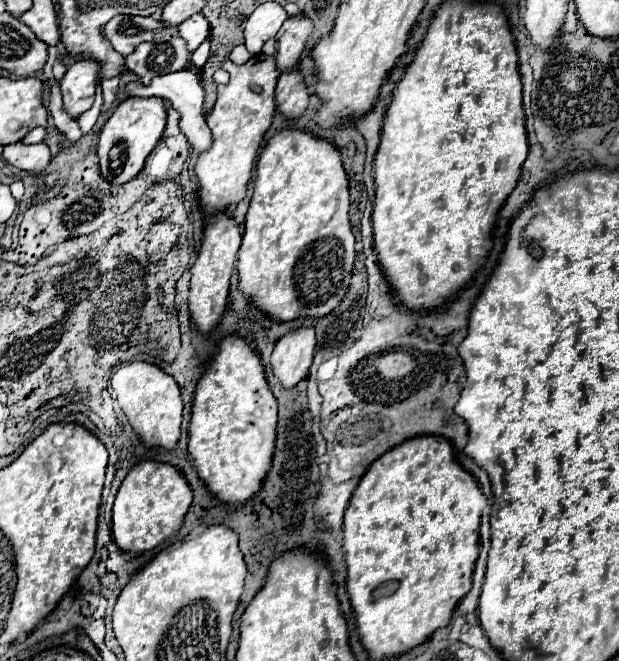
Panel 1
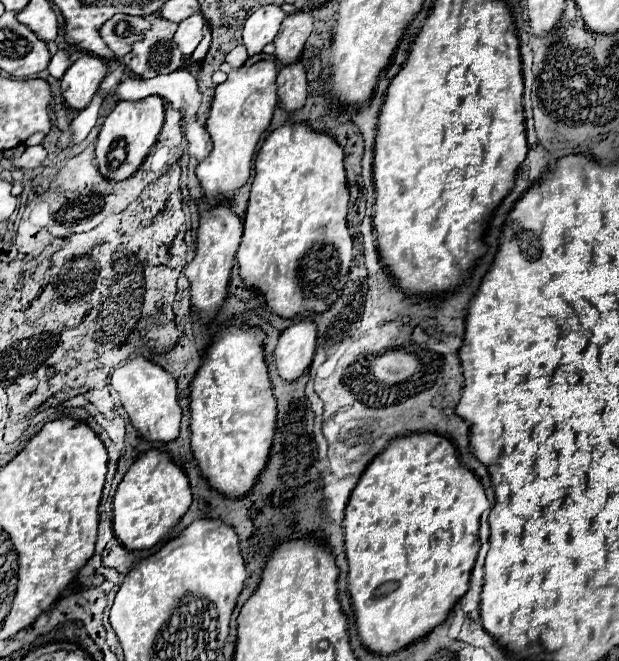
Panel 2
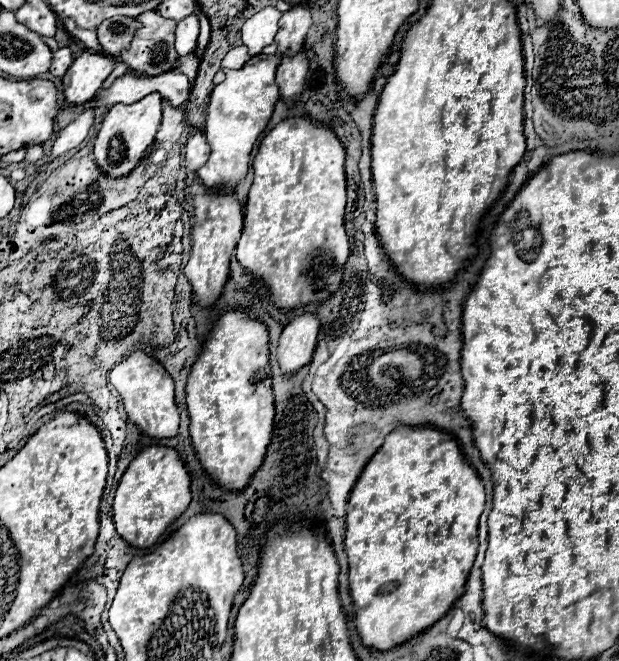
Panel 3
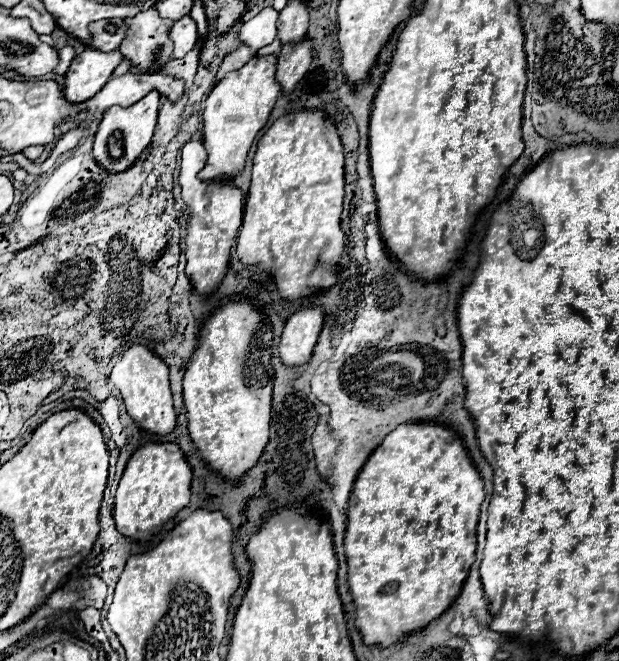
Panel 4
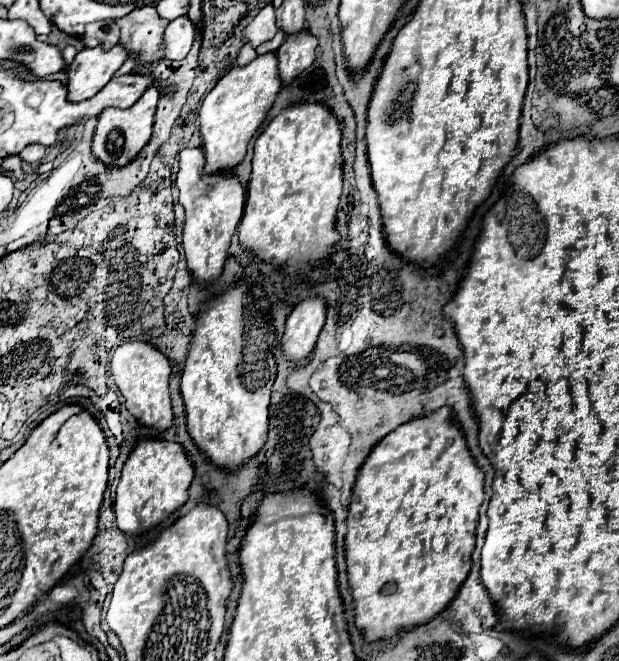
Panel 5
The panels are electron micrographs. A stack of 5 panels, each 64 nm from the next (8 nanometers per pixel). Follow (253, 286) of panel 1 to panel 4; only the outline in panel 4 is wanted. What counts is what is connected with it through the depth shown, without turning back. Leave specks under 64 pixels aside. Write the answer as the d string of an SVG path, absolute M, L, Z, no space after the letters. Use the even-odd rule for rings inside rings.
M300 110L280 116L256 144L252 184L246 196L244 220L238 232L238 258L244 264L260 264L278 284L284 300L320 292L336 284L338 260L344 254L340 214L344 200L344 154L340 136L322 110Z

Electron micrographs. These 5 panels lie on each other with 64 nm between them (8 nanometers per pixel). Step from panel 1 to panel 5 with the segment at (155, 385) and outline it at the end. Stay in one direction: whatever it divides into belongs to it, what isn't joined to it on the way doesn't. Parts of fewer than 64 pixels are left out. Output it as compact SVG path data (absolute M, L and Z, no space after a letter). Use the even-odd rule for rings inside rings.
M126 342L112 350L112 374L118 390L124 396L124 404L132 416L144 426L166 430L172 424L172 406L170 406L170 360L146 342Z

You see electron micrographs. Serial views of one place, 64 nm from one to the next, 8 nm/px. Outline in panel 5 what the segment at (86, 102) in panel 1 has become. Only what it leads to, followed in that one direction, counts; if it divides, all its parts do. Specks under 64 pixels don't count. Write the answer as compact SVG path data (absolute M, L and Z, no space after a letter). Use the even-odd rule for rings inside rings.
M116 44L110 50L102 46L84 48L76 54L74 62L68 66L68 98L72 102L82 102L98 94L106 82L116 74L124 64L128 52L122 44Z

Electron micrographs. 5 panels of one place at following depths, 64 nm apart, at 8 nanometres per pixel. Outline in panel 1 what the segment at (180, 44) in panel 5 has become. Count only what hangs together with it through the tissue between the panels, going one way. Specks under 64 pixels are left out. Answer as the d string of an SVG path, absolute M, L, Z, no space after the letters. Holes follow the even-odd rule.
M194 14L192 18L184 20L178 26L178 36L182 40L186 40L188 52L194 52L208 38L208 34L210 34L210 26L208 26L208 20L202 14Z

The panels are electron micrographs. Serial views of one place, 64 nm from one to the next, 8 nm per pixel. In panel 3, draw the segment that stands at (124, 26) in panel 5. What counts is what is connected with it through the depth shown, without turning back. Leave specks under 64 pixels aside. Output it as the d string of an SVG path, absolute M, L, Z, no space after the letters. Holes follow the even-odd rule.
M144 12L136 18L142 26L136 30L130 48L122 50L120 60L132 70L146 76L158 76L174 68L174 28L176 22L158 16L158 12Z

